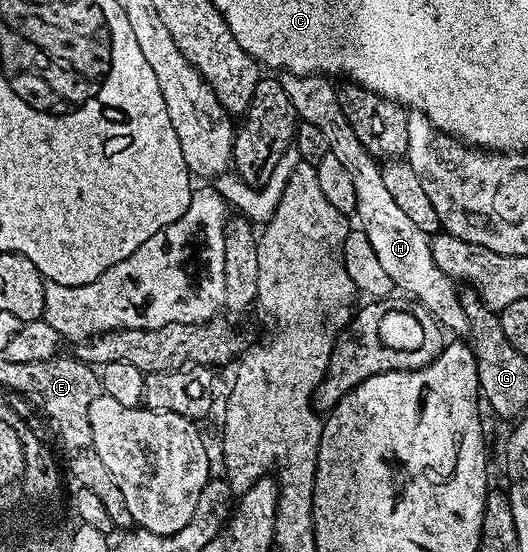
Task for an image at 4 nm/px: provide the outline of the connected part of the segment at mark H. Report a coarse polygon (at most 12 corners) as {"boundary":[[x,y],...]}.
{"boundary":[[287,73],[298,120],[353,178],[354,216],[394,288],[469,334],[456,282],[397,207],[326,76]]}

